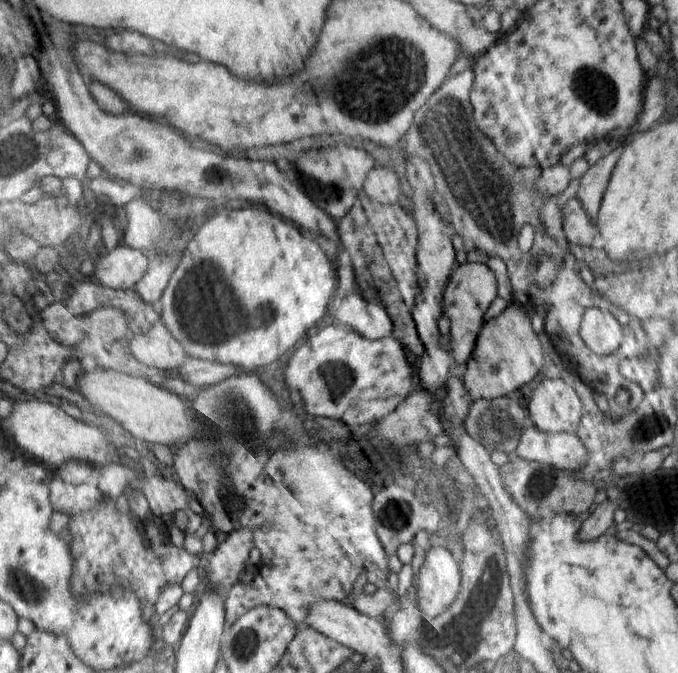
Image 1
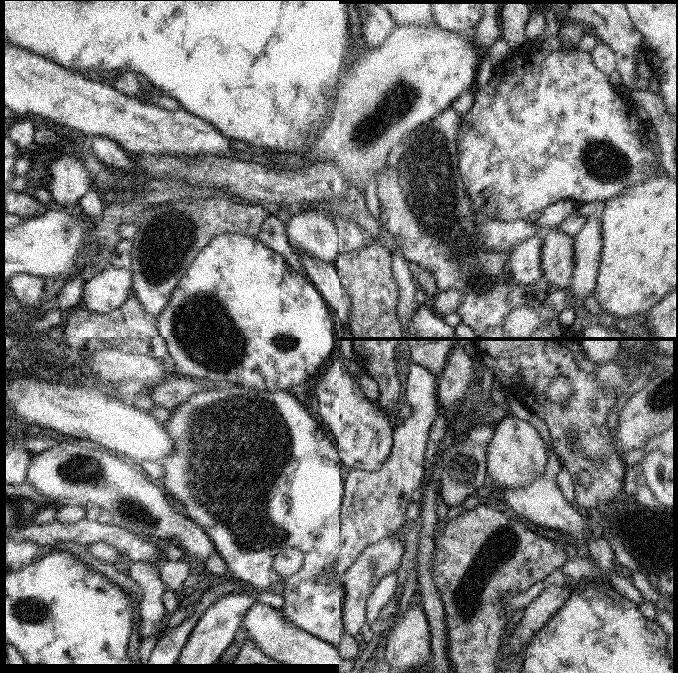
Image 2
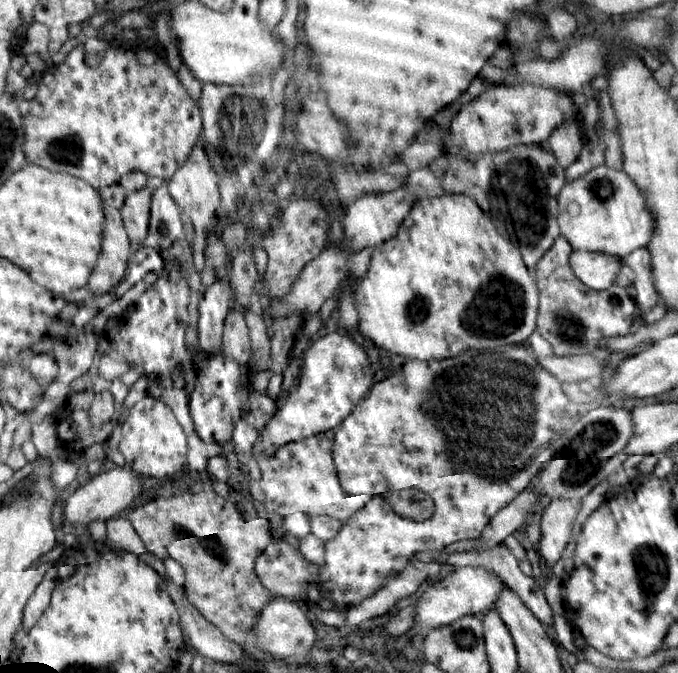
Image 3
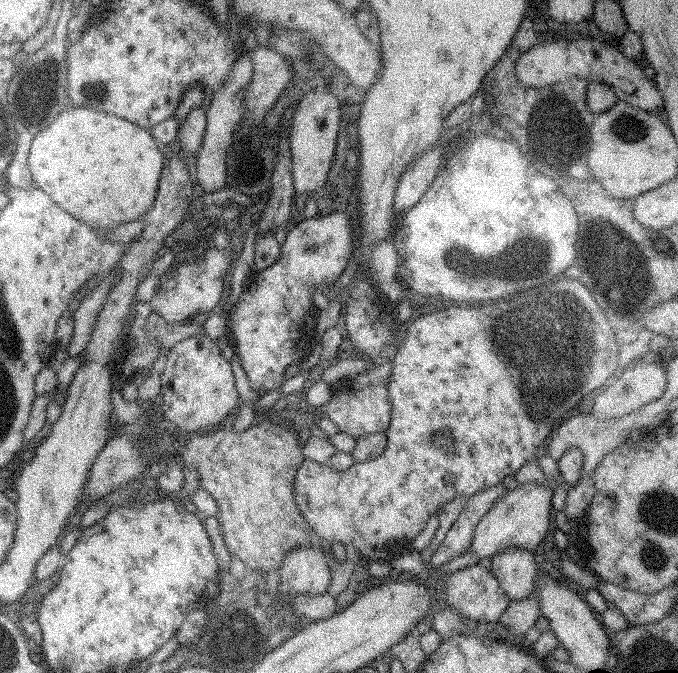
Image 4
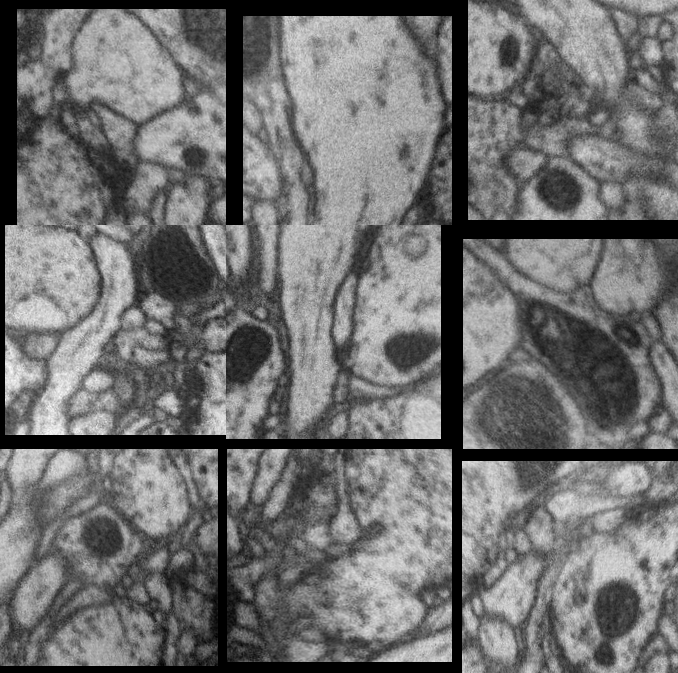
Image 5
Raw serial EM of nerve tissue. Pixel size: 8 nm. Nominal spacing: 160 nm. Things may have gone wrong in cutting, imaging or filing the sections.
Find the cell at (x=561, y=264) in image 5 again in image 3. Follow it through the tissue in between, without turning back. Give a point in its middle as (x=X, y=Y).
(x=604, y=212)

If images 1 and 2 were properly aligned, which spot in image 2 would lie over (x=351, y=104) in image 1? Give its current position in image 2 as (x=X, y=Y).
(x=339, y=148)

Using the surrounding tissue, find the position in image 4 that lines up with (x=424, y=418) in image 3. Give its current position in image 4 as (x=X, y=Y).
(x=469, y=355)

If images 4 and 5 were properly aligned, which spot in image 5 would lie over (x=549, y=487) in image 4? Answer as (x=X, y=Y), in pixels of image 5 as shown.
(x=527, y=586)

